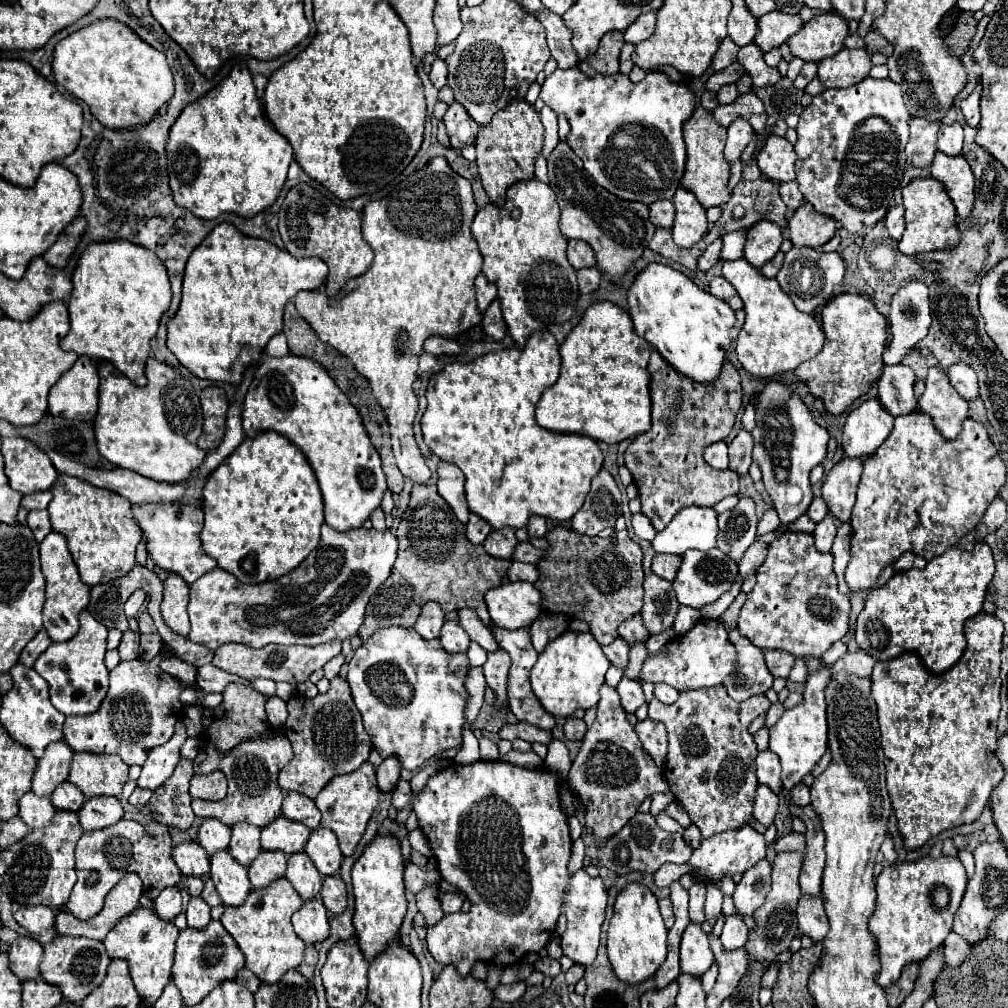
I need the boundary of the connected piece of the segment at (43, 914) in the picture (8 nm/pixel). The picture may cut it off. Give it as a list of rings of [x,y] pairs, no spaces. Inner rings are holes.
[[[20,906],[18,912],[14,914],[14,920],[36,938],[44,930],[54,930],[54,918],[56,918],[56,912],[52,912],[50,908],[44,908],[44,906],[32,906],[32,908]]]

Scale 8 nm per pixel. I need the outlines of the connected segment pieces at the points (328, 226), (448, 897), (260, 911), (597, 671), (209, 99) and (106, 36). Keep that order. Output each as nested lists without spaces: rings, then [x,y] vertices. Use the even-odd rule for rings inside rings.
[[[298,184],[284,198],[284,204],[280,210],[278,232],[284,242],[284,248],[292,256],[296,258],[318,256],[328,264],[330,274],[326,282],[326,294],[332,298],[344,288],[348,278],[362,276],[372,264],[374,254],[372,254],[372,248],[362,238],[360,222],[362,220],[358,212],[336,206],[322,192],[314,190],[308,184]]]
[[[442,894],[440,896],[440,904],[442,904],[442,910],[444,914],[452,914],[452,912],[460,912],[462,908],[462,898],[458,894]]]
[[[280,878],[280,882],[274,882],[264,890],[254,890],[244,906],[226,908],[220,920],[222,926],[228,930],[228,934],[236,940],[236,944],[244,952],[246,968],[250,968],[266,984],[280,982],[280,978],[288,970],[298,968],[300,962],[304,960],[306,944],[296,936],[290,922],[292,914],[300,910],[302,904],[304,902],[300,894],[296,894],[292,884],[286,878]]]
[[[566,632],[544,654],[538,656],[538,662],[532,668],[530,682],[532,692],[540,700],[542,708],[552,716],[572,716],[578,708],[586,710],[598,704],[598,690],[604,684],[604,674],[610,668],[608,658],[602,652],[602,646],[592,638],[590,632],[576,634]]]
[[[244,64],[234,66],[228,78],[224,78],[214,90],[210,90],[206,98],[200,98],[200,102],[186,106],[172,126],[168,138],[168,176],[174,200],[178,206],[188,208],[202,220],[214,220],[222,212],[232,212],[240,218],[254,218],[256,214],[264,212],[276,202],[286,182],[288,166],[292,160],[292,146],[270,126],[256,96],[252,76]]]
[[[104,20],[72,32],[68,38],[58,42],[52,58],[52,70],[56,82],[64,86],[66,92],[70,92],[74,98],[86,102],[94,118],[112,130],[126,130],[138,124],[148,124],[158,108],[166,106],[174,96],[174,78],[166,56],[146,42],[140,42],[140,38],[136,38],[136,34],[132,34],[132,30],[128,30],[128,26],[122,22]]]

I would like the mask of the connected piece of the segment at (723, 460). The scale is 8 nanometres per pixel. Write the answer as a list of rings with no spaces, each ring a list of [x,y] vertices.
[[[716,442],[716,444],[710,444],[706,450],[704,450],[704,460],[712,466],[712,468],[720,468],[724,470],[728,466],[728,448],[724,442]]]

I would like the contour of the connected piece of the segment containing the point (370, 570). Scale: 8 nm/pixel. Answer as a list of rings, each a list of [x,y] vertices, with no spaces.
[[[328,524],[322,526],[322,538],[318,548],[310,552],[310,556],[288,576],[278,580],[270,580],[264,584],[242,584],[226,570],[214,568],[190,584],[190,604],[188,614],[192,622],[192,630],[188,638],[192,642],[206,644],[216,650],[226,642],[240,642],[252,648],[262,648],[268,644],[302,644],[302,646],[318,646],[330,640],[346,640],[358,632],[364,622],[364,612],[370,596],[376,588],[388,578],[394,560],[396,560],[398,540],[390,534],[390,530],[350,530],[348,534],[334,532]]]

